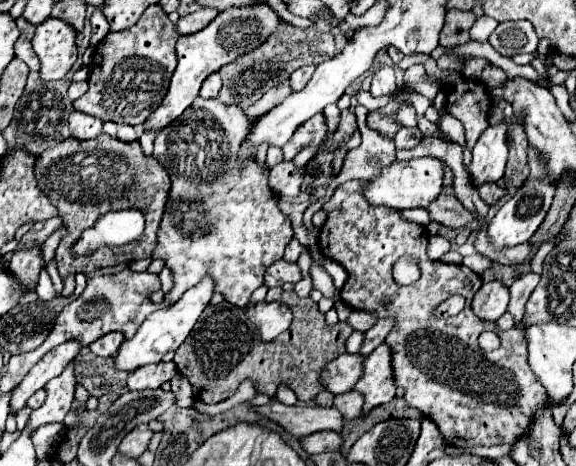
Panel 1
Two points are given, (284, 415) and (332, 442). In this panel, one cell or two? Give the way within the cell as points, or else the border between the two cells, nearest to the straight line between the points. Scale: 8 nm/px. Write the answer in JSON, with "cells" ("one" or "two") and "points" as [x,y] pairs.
{"cells":"two","points":[[299,439],[303,438],[304,436],[309,436],[314,432],[333,430],[341,433]]}

